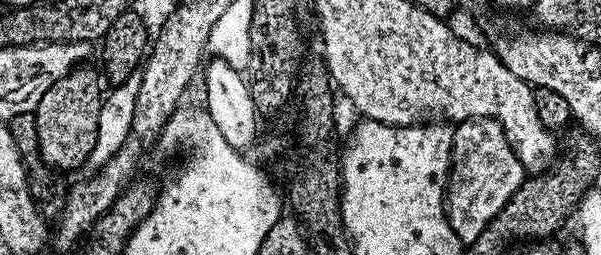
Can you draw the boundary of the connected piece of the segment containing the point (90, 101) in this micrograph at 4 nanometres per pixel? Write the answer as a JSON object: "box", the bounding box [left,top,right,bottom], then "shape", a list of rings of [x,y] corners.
{"box":[36,70,102,168],"shape":[[[74,70],[69,72],[39,102],[36,110],[38,126],[38,150],[40,163],[53,168],[77,168],[88,161],[91,150],[99,134],[99,114],[101,113],[102,81],[89,72]]]}

